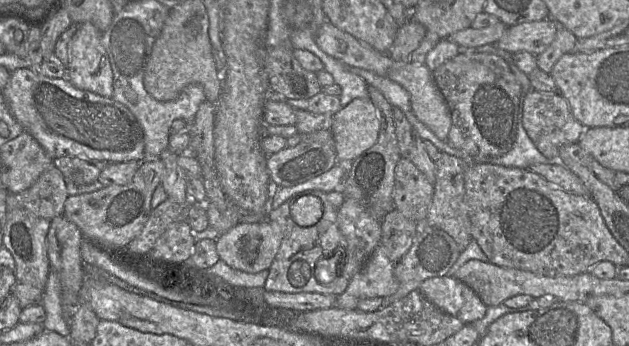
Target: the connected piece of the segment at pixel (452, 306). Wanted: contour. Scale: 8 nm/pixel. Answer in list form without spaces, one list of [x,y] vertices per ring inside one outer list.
[[[455,277],[428,278],[422,282],[419,291],[442,311],[464,324],[482,319],[488,309],[472,288]]]

